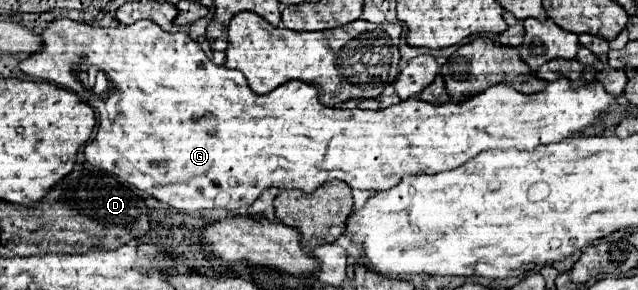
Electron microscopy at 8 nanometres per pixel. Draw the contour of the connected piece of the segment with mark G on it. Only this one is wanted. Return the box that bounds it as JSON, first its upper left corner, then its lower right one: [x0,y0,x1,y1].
[18,18,622,214]

